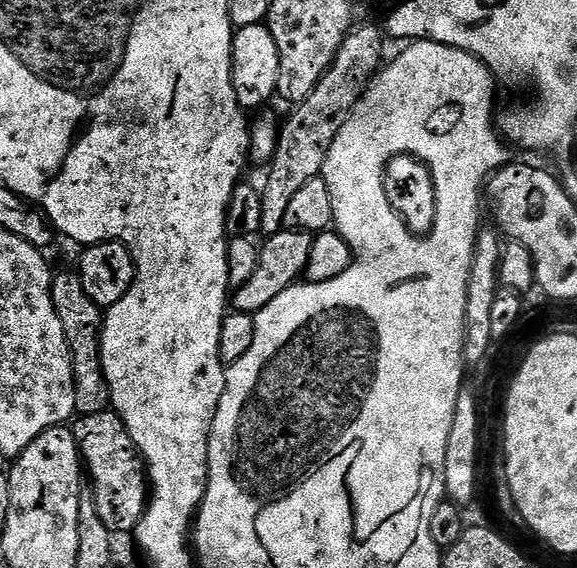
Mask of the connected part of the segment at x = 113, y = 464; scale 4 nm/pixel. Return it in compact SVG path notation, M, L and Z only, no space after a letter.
M108 410L101 414L79 416L74 421L73 431L75 441L79 444L82 467L86 475L87 472L91 475L89 487L95 495L101 522L109 526L112 534L134 533L149 503L149 477L147 466L125 422L121 422L121 418L113 410Z

